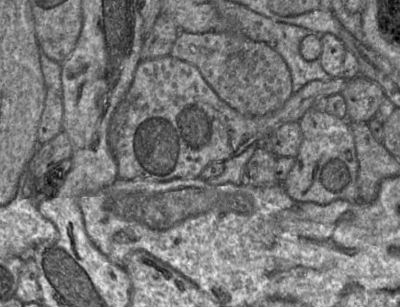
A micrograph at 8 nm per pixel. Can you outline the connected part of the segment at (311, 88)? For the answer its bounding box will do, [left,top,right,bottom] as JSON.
[108,56,348,181]

